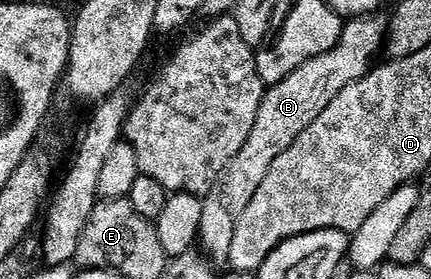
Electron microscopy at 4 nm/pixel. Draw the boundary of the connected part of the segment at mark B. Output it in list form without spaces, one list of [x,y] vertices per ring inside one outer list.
[[[361,16],[351,19],[341,29],[340,39],[329,50],[306,60],[283,80],[265,89],[246,142],[202,198],[198,242],[200,246],[204,245],[203,253],[213,263],[227,263],[236,221],[242,216],[246,204],[250,204],[254,192],[258,192],[258,184],[266,180],[270,164],[274,164],[274,160],[278,160],[278,156],[286,152],[290,144],[294,144],[296,137],[328,107],[330,100],[334,100],[342,88],[368,75],[377,61],[376,52],[379,48],[381,51],[385,40],[386,22],[383,17]]]

